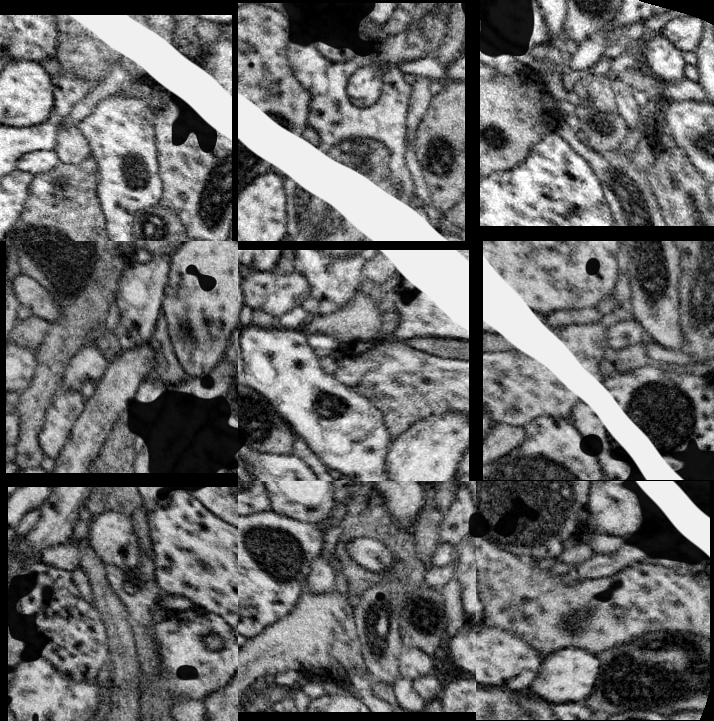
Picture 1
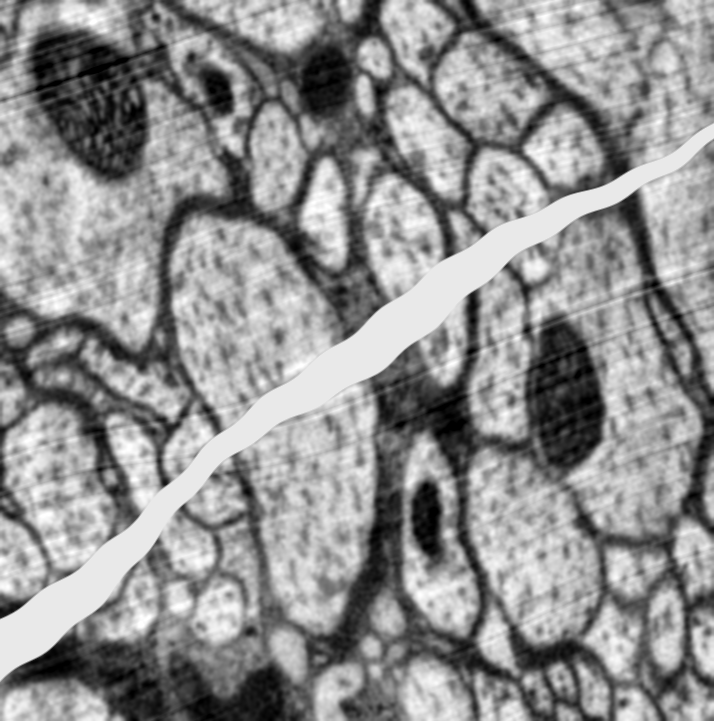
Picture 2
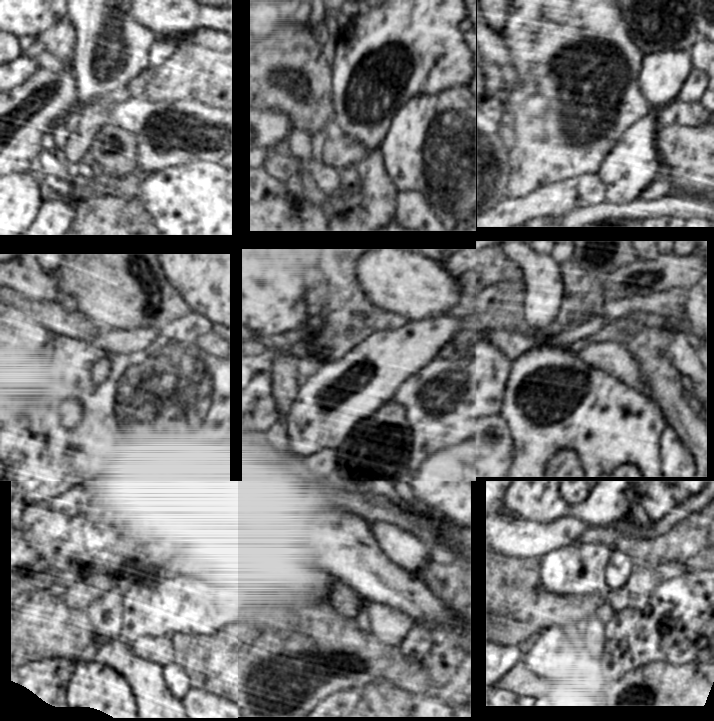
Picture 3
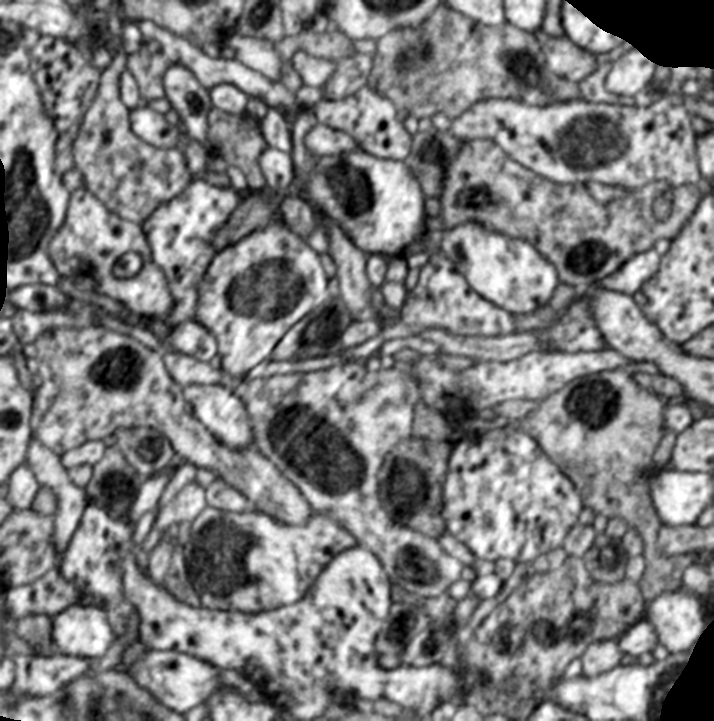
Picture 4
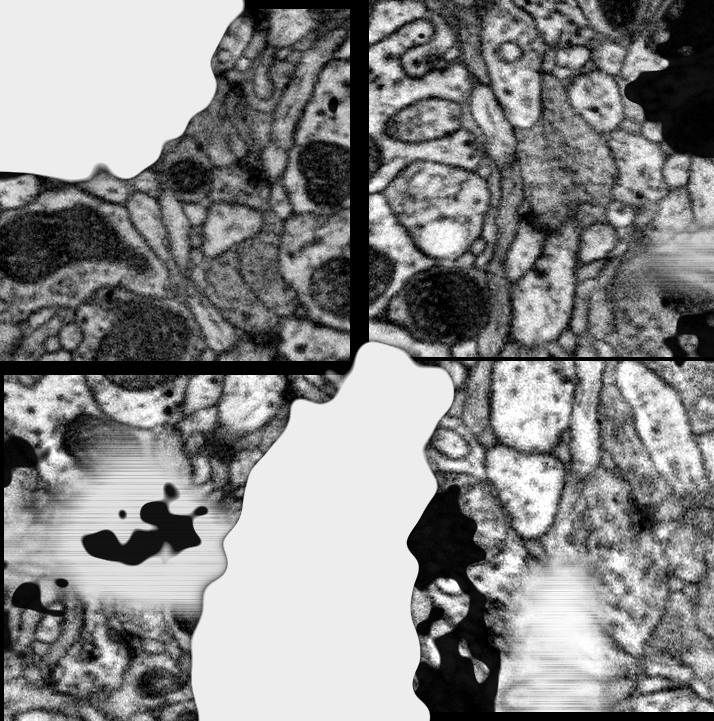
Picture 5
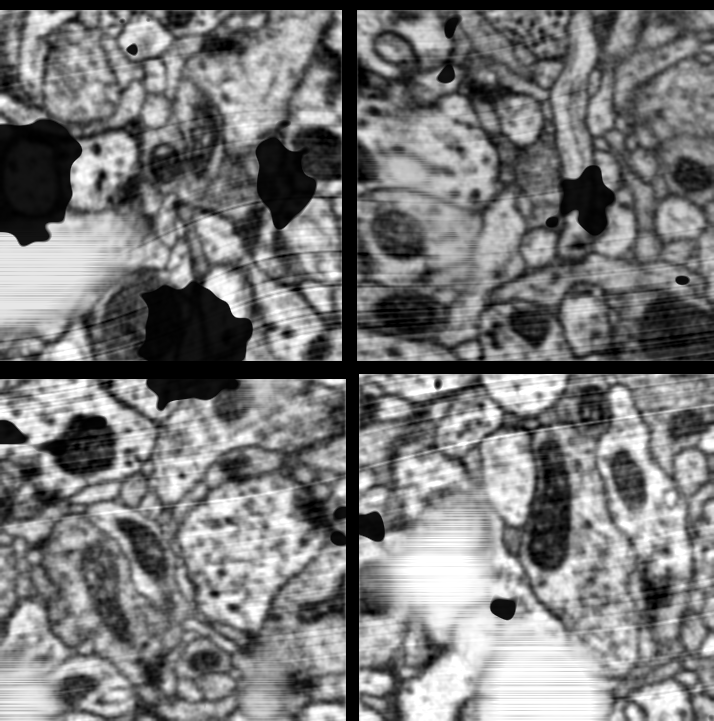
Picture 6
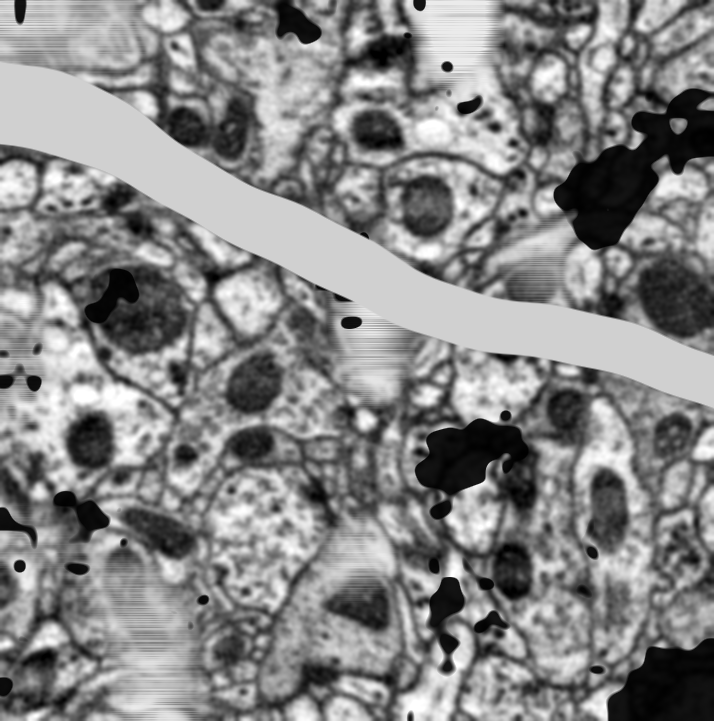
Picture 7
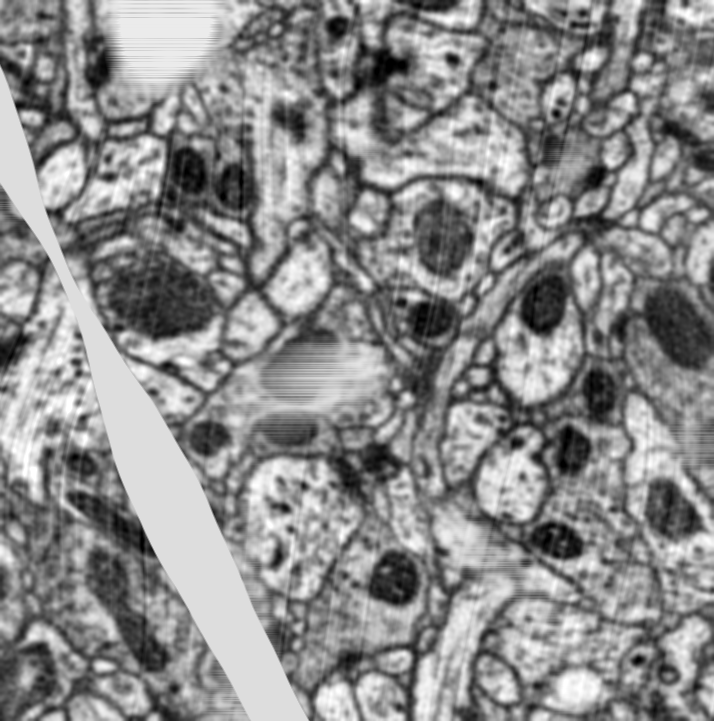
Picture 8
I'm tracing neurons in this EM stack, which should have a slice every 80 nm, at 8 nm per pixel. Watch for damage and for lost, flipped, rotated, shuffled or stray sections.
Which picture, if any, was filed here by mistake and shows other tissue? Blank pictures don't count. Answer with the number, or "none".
2

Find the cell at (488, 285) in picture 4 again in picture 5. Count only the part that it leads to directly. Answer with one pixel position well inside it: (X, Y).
(531, 487)

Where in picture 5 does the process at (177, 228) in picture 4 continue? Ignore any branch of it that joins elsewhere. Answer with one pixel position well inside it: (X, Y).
(328, 172)

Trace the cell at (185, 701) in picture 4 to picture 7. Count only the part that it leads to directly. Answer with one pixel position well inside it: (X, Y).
(14, 292)

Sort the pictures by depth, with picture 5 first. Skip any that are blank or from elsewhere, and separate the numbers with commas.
5, 3, 1, 6, 7, 8, 4

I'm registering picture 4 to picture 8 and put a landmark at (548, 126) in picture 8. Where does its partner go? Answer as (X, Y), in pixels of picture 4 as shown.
(187, 155)

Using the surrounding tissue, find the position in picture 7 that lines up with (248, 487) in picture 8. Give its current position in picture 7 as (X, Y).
(212, 508)

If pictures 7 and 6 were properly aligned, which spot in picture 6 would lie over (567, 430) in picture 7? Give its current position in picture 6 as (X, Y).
(587, 415)

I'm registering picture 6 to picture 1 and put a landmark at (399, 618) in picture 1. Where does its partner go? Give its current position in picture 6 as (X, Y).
(187, 141)

